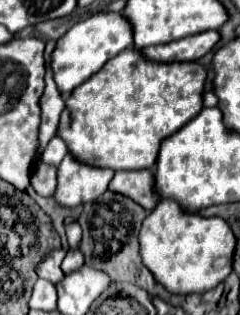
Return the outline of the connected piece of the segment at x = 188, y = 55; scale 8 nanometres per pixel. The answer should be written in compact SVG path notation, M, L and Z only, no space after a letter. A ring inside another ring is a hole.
M203 31L185 39L179 39L175 43L159 45L159 47L147 47L143 49L143 55L147 59L155 61L197 61L205 53L209 53L217 41L221 39L219 31Z

